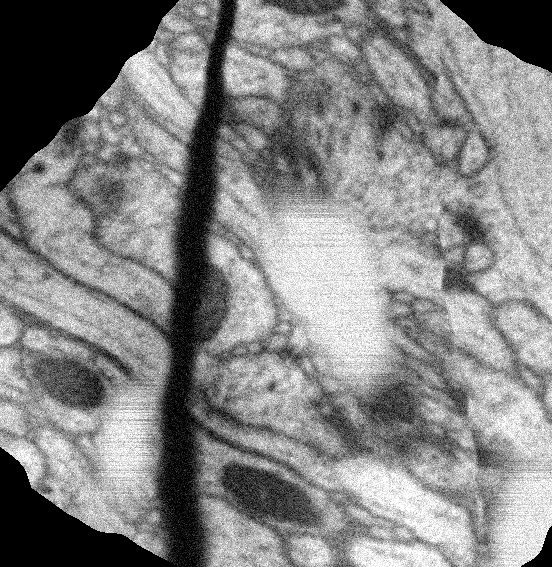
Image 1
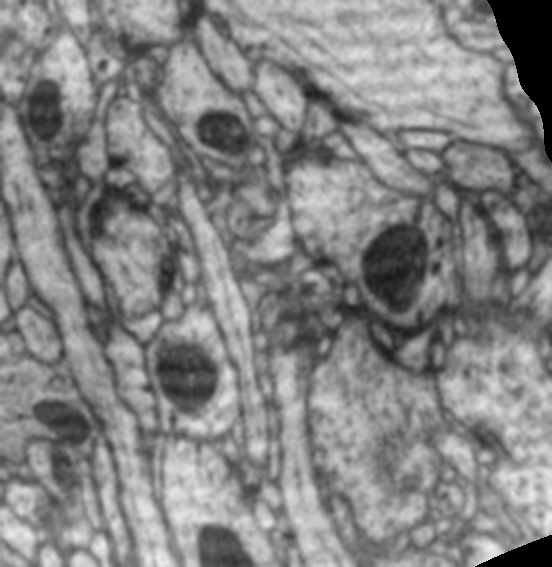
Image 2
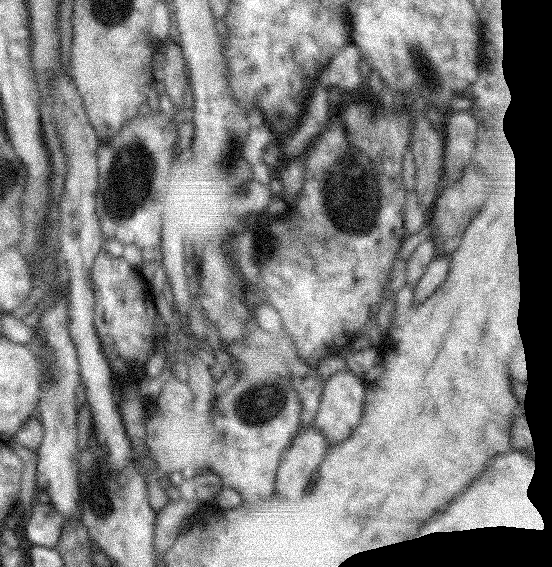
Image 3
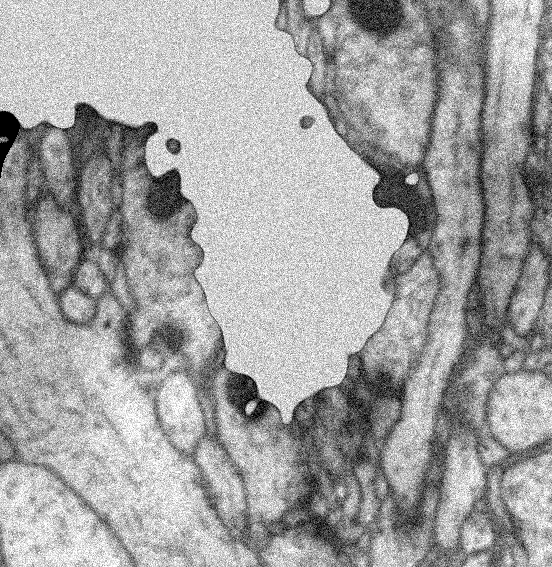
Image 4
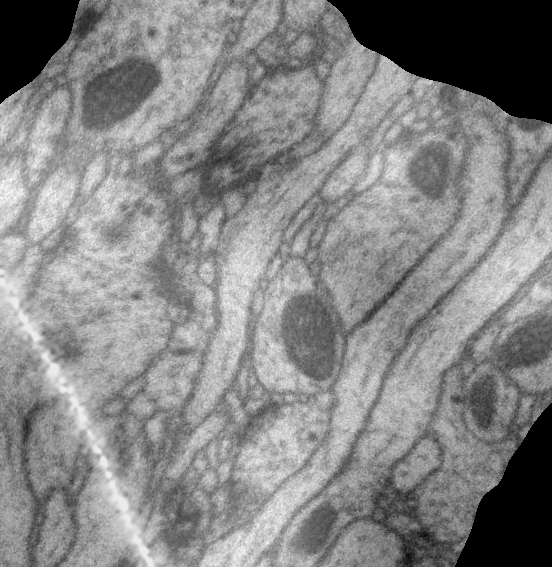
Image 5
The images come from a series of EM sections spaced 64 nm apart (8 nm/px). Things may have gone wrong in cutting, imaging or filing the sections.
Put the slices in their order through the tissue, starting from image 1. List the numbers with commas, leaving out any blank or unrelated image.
1, 5, 4, 3, 2

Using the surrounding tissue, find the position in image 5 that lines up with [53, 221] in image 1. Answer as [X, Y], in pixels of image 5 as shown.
[486, 179]

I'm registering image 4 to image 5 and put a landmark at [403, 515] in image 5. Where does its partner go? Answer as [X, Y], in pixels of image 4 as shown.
[535, 355]

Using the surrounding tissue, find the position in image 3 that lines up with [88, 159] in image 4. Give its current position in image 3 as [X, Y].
[434, 140]

